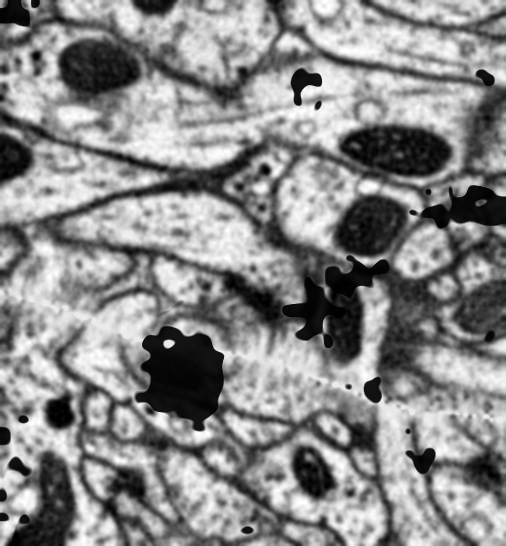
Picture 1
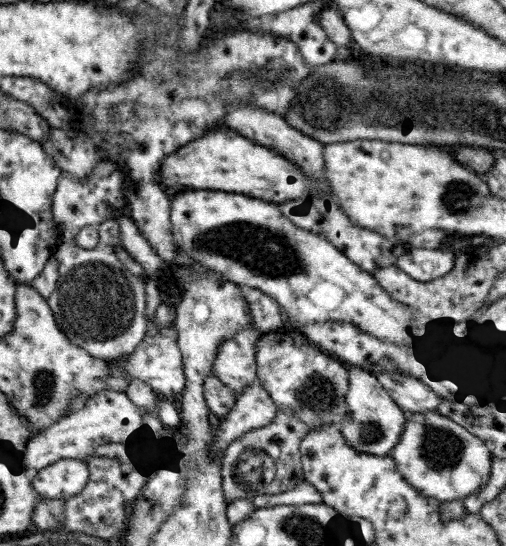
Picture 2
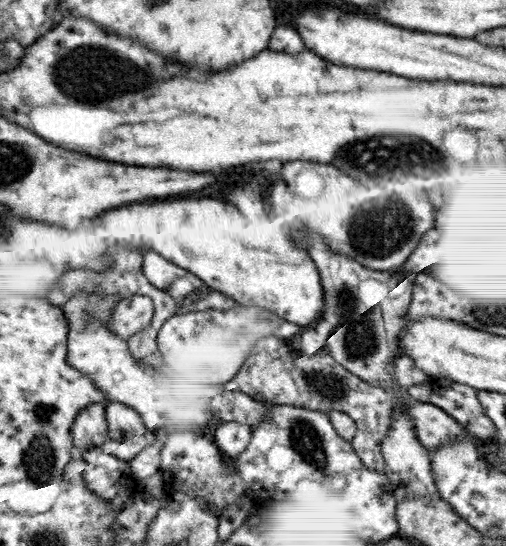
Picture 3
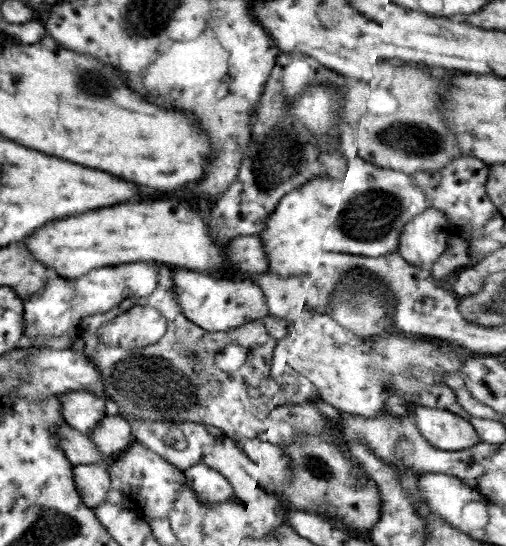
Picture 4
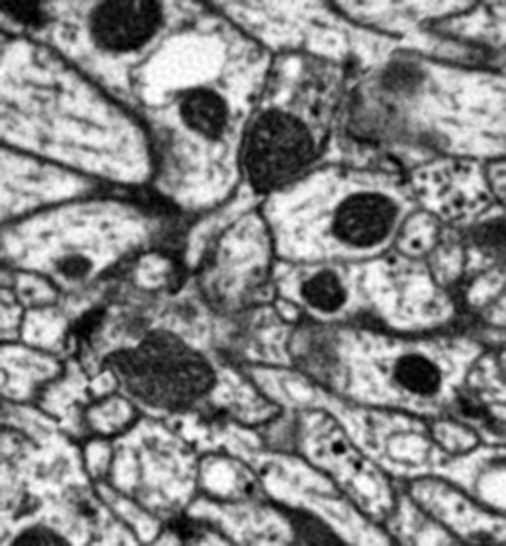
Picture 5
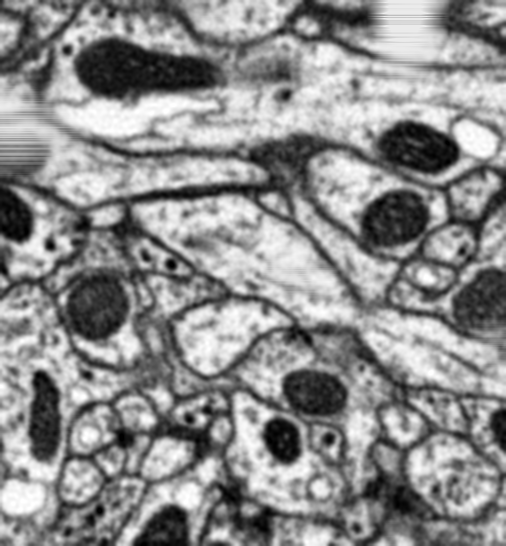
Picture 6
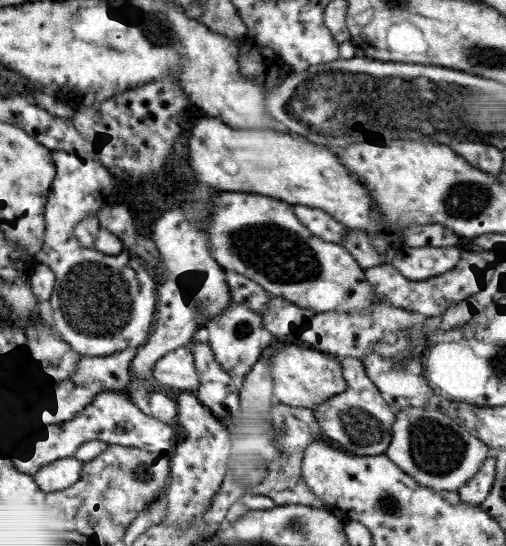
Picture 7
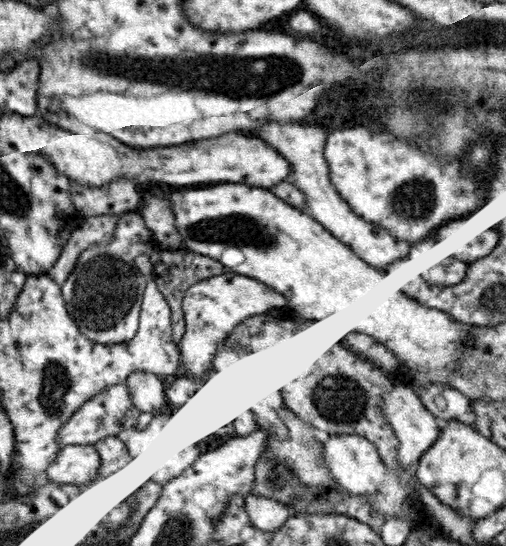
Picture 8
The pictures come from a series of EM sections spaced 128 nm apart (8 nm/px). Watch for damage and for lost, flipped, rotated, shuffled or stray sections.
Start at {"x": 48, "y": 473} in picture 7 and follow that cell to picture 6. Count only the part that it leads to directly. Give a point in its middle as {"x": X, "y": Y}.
{"x": 81, "y": 480}

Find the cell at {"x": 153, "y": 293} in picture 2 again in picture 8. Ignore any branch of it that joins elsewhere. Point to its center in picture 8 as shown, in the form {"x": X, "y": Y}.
{"x": 48, "y": 373}

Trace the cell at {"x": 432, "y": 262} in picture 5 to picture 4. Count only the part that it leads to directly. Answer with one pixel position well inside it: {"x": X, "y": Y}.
{"x": 456, "y": 256}

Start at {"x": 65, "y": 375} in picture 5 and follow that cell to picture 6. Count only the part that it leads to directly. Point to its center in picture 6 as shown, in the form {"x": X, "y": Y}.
{"x": 98, "y": 427}

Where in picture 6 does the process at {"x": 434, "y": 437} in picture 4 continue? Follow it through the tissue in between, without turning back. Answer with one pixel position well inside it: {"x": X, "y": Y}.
{"x": 402, "y": 427}

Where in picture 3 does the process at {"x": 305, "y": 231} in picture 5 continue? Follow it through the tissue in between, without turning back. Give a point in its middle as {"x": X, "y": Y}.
{"x": 357, "y": 214}

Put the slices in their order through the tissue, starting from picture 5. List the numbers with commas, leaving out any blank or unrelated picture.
5, 4, 1, 3, 6, 8, 2, 7

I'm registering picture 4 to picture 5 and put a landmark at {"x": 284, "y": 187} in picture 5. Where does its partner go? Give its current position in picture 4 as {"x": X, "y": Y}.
{"x": 273, "y": 209}

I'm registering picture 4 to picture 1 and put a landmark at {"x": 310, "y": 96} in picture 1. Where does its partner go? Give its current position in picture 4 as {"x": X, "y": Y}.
{"x": 313, "y": 109}

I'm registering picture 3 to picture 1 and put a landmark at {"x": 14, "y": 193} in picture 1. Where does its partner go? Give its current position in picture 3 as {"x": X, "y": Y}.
{"x": 4, "y": 201}

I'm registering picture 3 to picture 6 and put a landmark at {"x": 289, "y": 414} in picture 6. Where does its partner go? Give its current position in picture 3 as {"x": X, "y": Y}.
{"x": 305, "y": 407}

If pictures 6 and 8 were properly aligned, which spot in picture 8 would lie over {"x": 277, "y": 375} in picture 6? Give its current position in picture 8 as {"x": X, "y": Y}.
{"x": 301, "y": 383}

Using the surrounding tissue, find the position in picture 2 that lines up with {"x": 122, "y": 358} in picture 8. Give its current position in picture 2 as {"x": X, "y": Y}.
{"x": 118, "y": 373}

